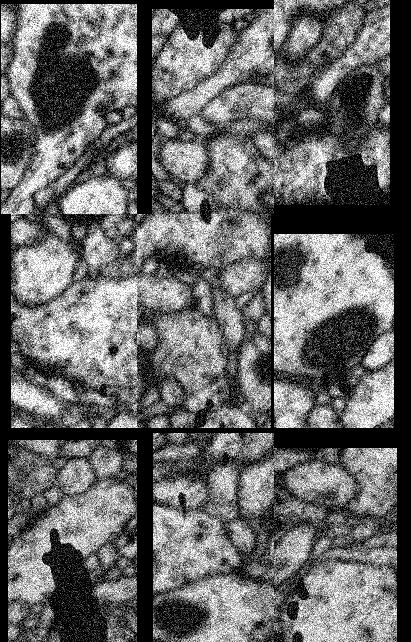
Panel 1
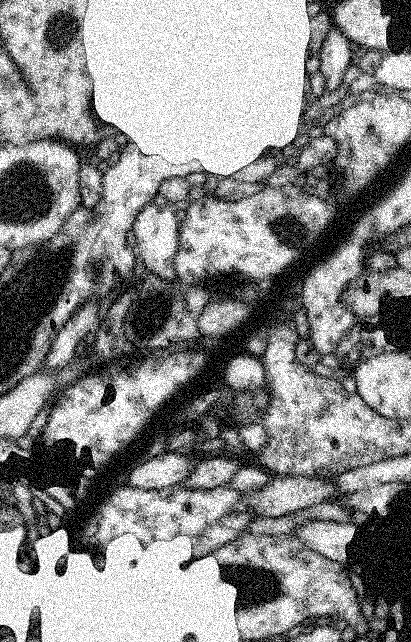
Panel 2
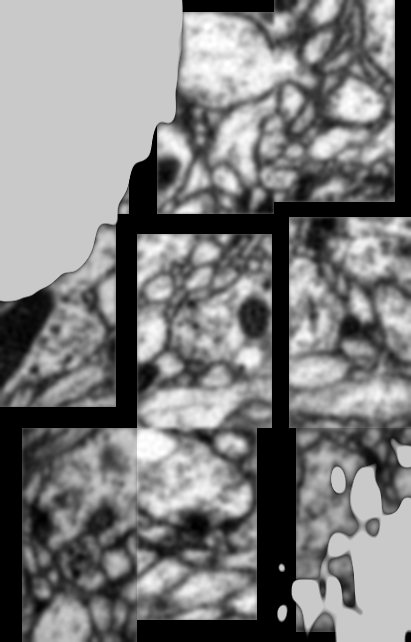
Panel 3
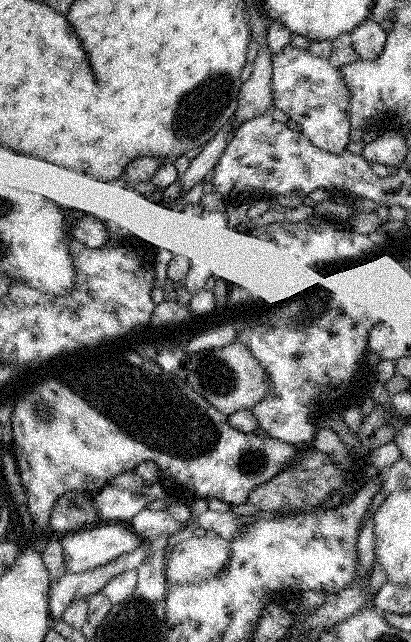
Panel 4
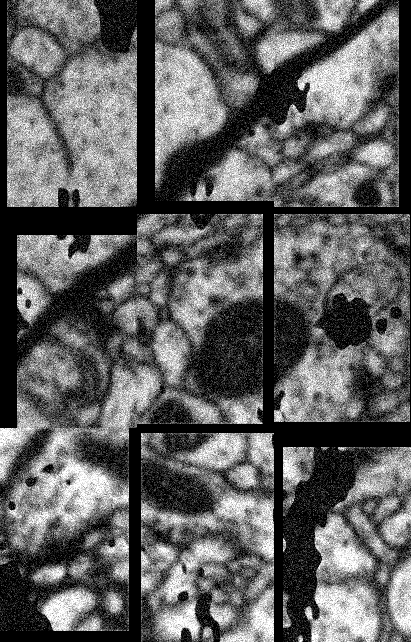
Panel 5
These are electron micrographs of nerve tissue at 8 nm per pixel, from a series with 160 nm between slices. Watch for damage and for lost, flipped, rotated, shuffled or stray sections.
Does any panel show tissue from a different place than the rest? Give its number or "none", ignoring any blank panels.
none

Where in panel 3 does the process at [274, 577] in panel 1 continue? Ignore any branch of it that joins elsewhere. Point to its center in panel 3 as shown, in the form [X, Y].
[292, 100]

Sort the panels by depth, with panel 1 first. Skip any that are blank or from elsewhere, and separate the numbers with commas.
1, 2, 3, 4, 5

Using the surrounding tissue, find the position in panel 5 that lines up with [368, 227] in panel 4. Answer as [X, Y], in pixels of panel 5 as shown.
[307, 233]

